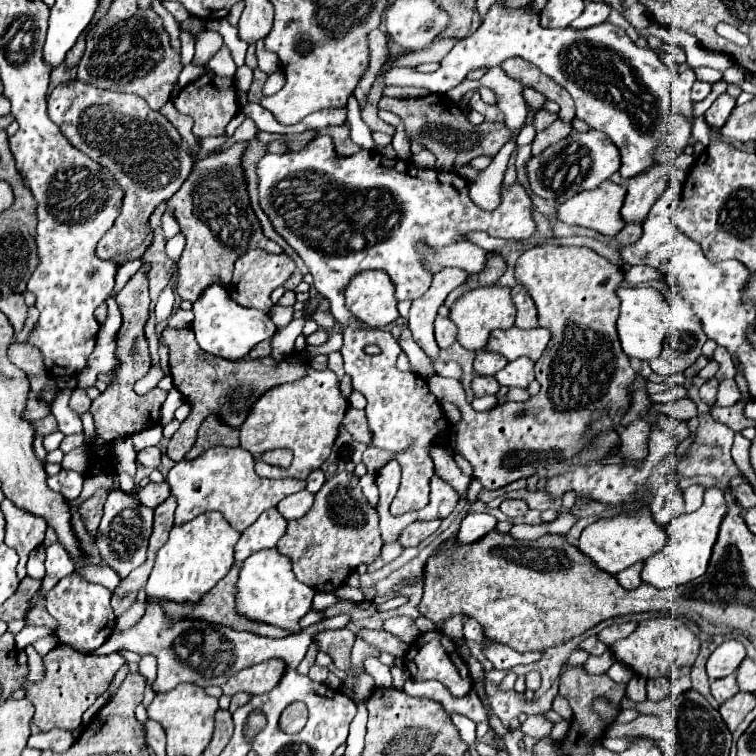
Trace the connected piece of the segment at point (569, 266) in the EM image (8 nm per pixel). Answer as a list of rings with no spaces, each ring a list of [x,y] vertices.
[[[542,244],[526,250],[516,264],[516,280],[528,290],[538,308],[538,324],[552,332],[552,338],[536,362],[536,380],[540,382],[540,392],[528,402],[504,402],[494,410],[476,412],[468,402],[464,388],[454,378],[428,378],[428,388],[434,392],[438,402],[454,404],[462,418],[452,426],[452,450],[460,452],[474,468],[474,478],[482,482],[486,490],[498,490],[508,486],[518,478],[528,478],[530,474],[554,464],[562,458],[578,454],[592,438],[602,430],[612,430],[624,416],[630,406],[628,384],[636,378],[636,372],[630,366],[630,360],[622,354],[616,318],[618,318],[618,296],[616,288],[622,282],[622,270],[598,256],[590,248],[578,246],[552,246]]]

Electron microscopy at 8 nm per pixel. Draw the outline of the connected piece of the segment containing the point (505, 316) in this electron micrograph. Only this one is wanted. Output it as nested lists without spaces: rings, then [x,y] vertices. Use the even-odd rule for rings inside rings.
[[[486,286],[486,288],[474,288],[466,294],[462,294],[454,306],[450,308],[450,316],[448,316],[456,328],[458,328],[458,334],[456,334],[456,340],[466,348],[466,350],[482,350],[488,342],[488,336],[494,328],[510,328],[514,326],[514,302],[512,302],[512,296],[510,296],[510,288],[504,288],[504,286]]]

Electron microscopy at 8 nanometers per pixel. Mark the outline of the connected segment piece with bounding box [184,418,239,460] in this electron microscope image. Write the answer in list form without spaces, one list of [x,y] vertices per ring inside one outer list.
[[[208,418],[200,430],[198,430],[198,438],[196,444],[190,448],[190,452],[184,456],[184,460],[194,460],[198,458],[202,452],[206,452],[208,448],[214,446],[236,447],[239,445],[239,432],[225,424],[220,424],[214,418]]]

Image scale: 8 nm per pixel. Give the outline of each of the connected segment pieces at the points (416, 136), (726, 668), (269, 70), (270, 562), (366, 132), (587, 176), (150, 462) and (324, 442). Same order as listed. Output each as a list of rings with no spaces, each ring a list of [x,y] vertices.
[[[430,94],[426,98],[416,98],[416,100],[414,98],[398,100],[382,96],[378,108],[390,110],[404,120],[408,140],[420,144],[422,148],[430,150],[436,156],[436,170],[458,172],[464,164],[468,164],[472,158],[480,154],[494,158],[500,152],[500,148],[512,138],[512,130],[504,122],[482,122],[478,126],[470,124],[464,110],[448,96]]]
[[[726,640],[720,644],[706,662],[706,672],[710,680],[718,680],[722,676],[730,676],[738,670],[740,662],[746,658],[744,644],[738,640]]]
[[[264,39],[256,43],[256,57],[260,70],[270,75],[280,69],[281,64],[277,54],[269,52],[264,47]]]
[[[276,548],[262,550],[246,558],[240,568],[240,576],[236,582],[236,614],[254,622],[300,632],[298,622],[310,610],[314,594],[316,592],[310,586],[304,586],[296,580],[294,572],[290,570],[290,560],[286,556],[278,554]]]
[[[353,94],[348,99],[347,109],[347,121],[350,125],[350,137],[352,141],[363,149],[375,151],[376,148],[372,133],[361,119],[360,107]]]
[[[590,130],[590,132],[570,132],[560,142],[532,156],[524,168],[530,182],[530,190],[536,196],[564,202],[582,190],[598,188],[618,170],[618,166],[620,166],[618,148],[610,142],[610,138],[606,138],[606,134]]]
[[[156,446],[146,448],[146,450],[142,450],[142,452],[138,454],[138,462],[140,462],[142,466],[148,466],[148,468],[158,468],[158,466],[160,466],[160,458],[162,458],[162,452],[160,452],[160,448],[156,448]]]
[[[310,368],[306,378],[298,382],[278,386],[268,390],[250,412],[250,418],[240,428],[240,446],[252,452],[254,460],[260,462],[260,456],[274,448],[290,448],[294,452],[294,462],[288,470],[258,470],[264,478],[298,478],[306,480],[306,476],[320,468],[322,462],[330,456],[334,440],[338,438],[342,418],[348,410],[350,402],[340,392],[340,380],[332,370],[318,372]]]

